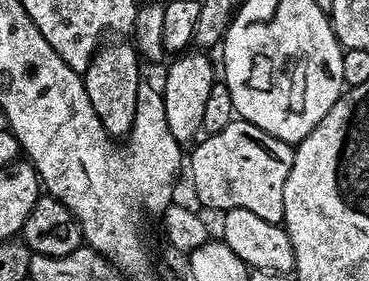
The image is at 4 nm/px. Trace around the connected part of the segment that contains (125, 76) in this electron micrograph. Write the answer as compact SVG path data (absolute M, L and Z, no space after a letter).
M105 42L97 49L97 53L91 58L83 74L87 98L91 98L91 106L95 106L95 114L99 114L99 122L103 122L103 130L107 130L107 134L111 137L128 137L133 128L139 86L143 82L141 67L143 61L132 43Z

